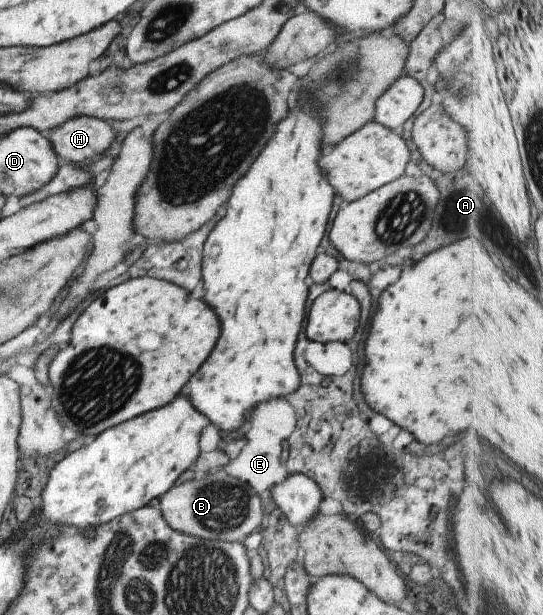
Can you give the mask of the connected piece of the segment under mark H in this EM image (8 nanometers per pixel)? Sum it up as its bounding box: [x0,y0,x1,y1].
[44,115,118,165]

